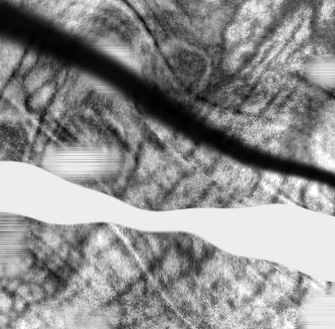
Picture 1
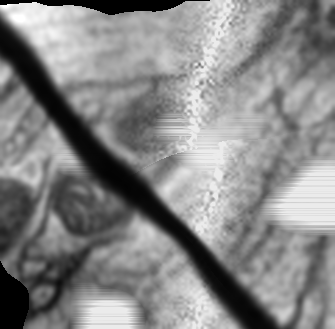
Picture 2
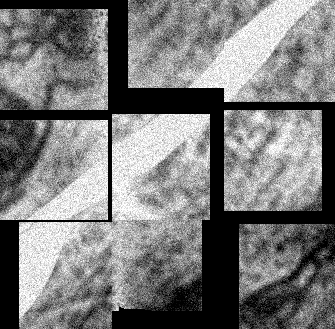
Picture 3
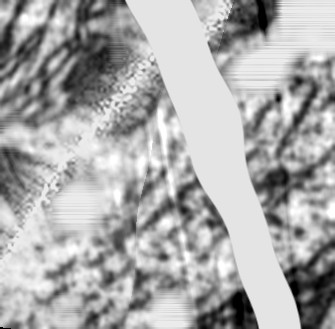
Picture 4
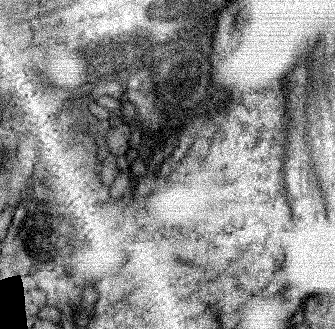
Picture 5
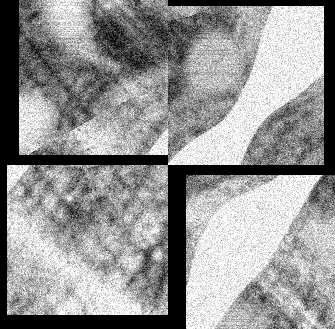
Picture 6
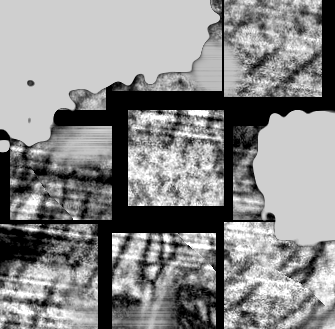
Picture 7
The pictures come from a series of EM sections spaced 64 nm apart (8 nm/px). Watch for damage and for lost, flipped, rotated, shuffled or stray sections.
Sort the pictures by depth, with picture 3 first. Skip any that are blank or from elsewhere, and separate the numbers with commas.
3, 4, 6, 2, 7, 1, 5

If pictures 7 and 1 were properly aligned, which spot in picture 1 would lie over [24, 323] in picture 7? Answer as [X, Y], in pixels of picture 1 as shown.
[233, 124]

